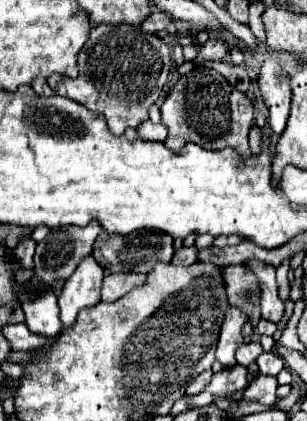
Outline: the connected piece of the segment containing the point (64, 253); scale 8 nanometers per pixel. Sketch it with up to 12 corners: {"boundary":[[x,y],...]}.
{"boundary":[[99,222],[53,228],[37,244],[35,276],[67,280],[91,254]]}

